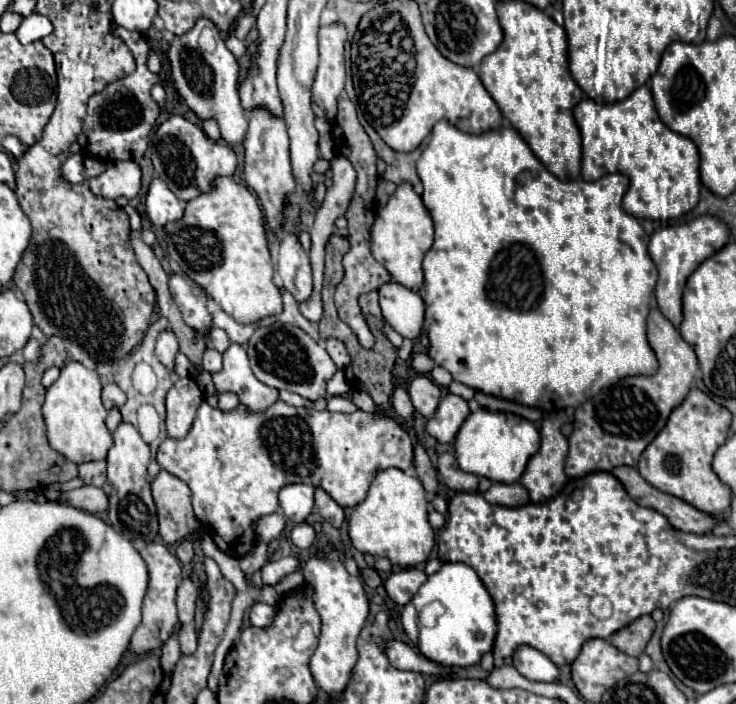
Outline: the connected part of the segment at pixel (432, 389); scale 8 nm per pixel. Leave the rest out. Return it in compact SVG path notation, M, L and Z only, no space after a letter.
M416 376L410 382L408 394L410 394L410 400L412 400L416 412L420 412L426 418L430 418L434 414L434 410L438 408L440 388L428 376Z

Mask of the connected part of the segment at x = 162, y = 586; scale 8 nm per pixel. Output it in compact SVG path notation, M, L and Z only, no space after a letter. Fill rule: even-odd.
M148 544L146 548L142 548L142 558L148 566L148 590L144 596L144 604L142 604L142 622L138 624L138 628L132 634L130 640L130 650L134 654L150 654L154 648L160 648L168 636L174 630L174 624L178 620L176 614L176 588L182 580L182 570L180 570L180 562L174 554L168 552L168 548L164 544Z

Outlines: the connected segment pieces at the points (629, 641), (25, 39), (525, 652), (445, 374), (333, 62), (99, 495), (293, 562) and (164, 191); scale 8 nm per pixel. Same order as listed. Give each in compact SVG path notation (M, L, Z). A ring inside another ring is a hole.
M642 616L610 636L610 642L630 656L640 656L654 632L652 616Z
M34 12L34 14L26 16L26 18L22 18L22 22L20 22L20 26L18 26L18 30L16 30L14 34L16 34L16 38L18 38L22 44L30 44L30 42L34 42L34 40L42 40L42 38L48 36L52 30L54 30L54 28L52 28L52 22L50 22L46 16Z
M522 646L516 650L514 668L524 678L534 682L556 682L560 678L560 670L556 668L556 664L548 656L530 646Z
M436 366L436 368L430 372L430 376L432 376L432 380L434 380L438 386L448 386L448 384L452 382L450 372L444 370L444 368L440 368L440 366Z
M342 22L322 26L318 30L318 42L320 42L320 62L312 84L312 100L332 120L336 116L336 102L344 90L346 80L344 72L346 26Z
M82 486L82 488L70 490L70 492L62 492L60 500L64 504L70 504L74 508L80 508L80 510L86 510L92 514L104 512L108 508L108 498L106 498L104 490L96 488L96 486Z
M292 556L280 558L280 560L272 560L272 562L262 566L262 582L274 586L280 578L284 578L290 572L294 572L296 568L298 568L298 560L292 558Z
M154 176L146 196L146 214L152 224L164 226L166 222L182 218L184 204L174 196L174 192L162 182L162 178Z

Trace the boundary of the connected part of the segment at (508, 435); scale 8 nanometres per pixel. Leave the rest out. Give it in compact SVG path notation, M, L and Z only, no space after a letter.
M478 408L466 418L454 440L456 458L462 470L502 484L514 484L520 480L526 462L538 452L538 446L540 434L532 422L512 414L488 412L484 408Z

